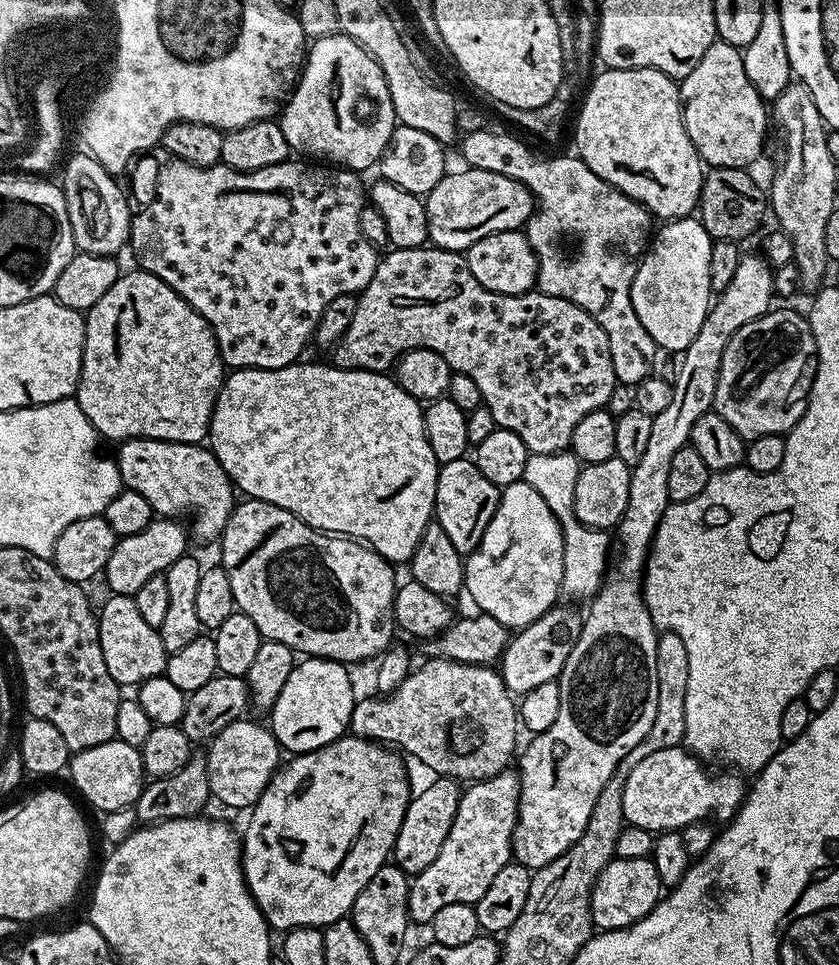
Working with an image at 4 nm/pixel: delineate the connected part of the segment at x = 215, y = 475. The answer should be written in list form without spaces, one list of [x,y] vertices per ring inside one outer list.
[[[129,438],[119,445],[114,459],[120,468],[123,487],[142,494],[146,502],[160,514],[196,512],[196,532],[204,540],[215,541],[232,516],[234,485],[222,470],[211,447],[165,440]]]

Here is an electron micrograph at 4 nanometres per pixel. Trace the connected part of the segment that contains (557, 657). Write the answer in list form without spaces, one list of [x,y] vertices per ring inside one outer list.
[[[554,606],[530,626],[519,629],[504,648],[504,654],[498,661],[498,671],[509,692],[517,697],[526,695],[537,686],[542,686],[542,682],[556,680],[566,666],[566,658],[570,658],[570,650],[574,650],[578,642],[582,623],[581,613],[576,613],[572,608],[560,607]]]

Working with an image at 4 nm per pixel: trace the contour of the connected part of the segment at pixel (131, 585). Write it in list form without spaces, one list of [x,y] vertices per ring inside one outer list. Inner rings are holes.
[[[156,518],[152,523],[145,524],[133,536],[121,535],[117,539],[115,548],[112,549],[112,556],[106,565],[106,577],[108,576],[108,592],[118,596],[135,597],[138,590],[142,590],[142,586],[146,586],[146,582],[150,582],[150,578],[167,572],[168,568],[180,556],[185,555],[188,544],[188,536],[184,533],[184,528],[180,524],[175,524],[172,518]]]

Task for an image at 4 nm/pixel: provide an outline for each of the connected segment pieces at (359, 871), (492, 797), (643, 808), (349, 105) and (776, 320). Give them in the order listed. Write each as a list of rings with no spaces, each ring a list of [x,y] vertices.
[[[345,734],[333,744],[323,744],[313,752],[301,752],[293,755],[292,760],[283,765],[273,774],[272,780],[266,786],[264,793],[256,800],[251,809],[252,817],[248,820],[248,829],[242,832],[242,859],[244,862],[244,881],[256,904],[262,910],[264,919],[267,920],[269,929],[287,930],[289,928],[318,928],[325,929],[335,920],[345,919],[351,913],[354,898],[378,874],[378,870],[389,863],[392,855],[392,847],[396,841],[398,830],[402,826],[402,818],[408,809],[410,791],[408,792],[408,772],[404,769],[405,757],[399,751],[385,746],[375,740],[365,740],[363,736]]]
[[[505,770],[485,780],[471,783],[461,795],[458,814],[442,851],[422,874],[411,877],[412,895],[408,901],[408,914],[424,926],[431,925],[434,914],[454,902],[475,906],[478,898],[486,894],[490,881],[502,866],[513,859],[512,835],[520,813],[520,777],[515,771]]]
[[[683,746],[654,750],[654,754],[642,758],[642,762],[630,768],[624,777],[622,808],[625,821],[654,834],[680,832],[692,824],[707,821],[708,815],[717,816],[723,822],[731,821],[744,802],[746,784],[731,771],[724,770],[721,776],[712,777],[703,767],[707,768],[700,757],[693,756]]]
[[[333,34],[317,36],[311,41],[300,78],[279,113],[278,123],[282,134],[286,134],[286,142],[293,153],[319,158],[357,174],[364,174],[367,168],[375,169],[379,165],[380,157],[383,156],[398,121],[390,102],[386,78],[376,59],[361,44],[354,42],[354,38]]]
[[[776,306],[754,322],[743,324],[730,338],[722,354],[712,408],[745,441],[762,438],[762,434],[784,436],[804,417],[809,389],[792,387],[813,371],[816,346],[810,342],[811,335],[803,311]]]

